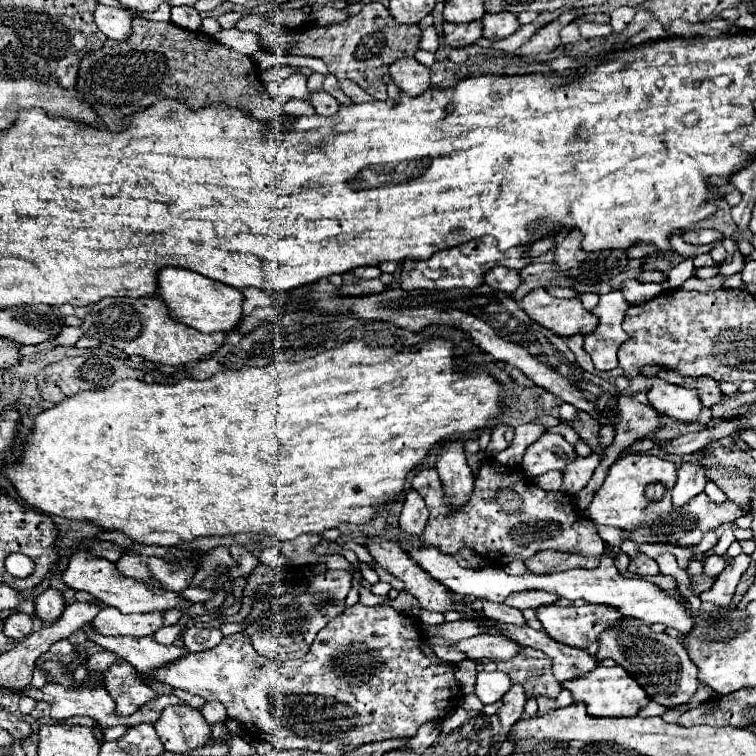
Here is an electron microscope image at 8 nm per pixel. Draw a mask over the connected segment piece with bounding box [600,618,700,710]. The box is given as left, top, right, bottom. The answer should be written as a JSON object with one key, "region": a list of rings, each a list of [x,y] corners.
{"region":[[[622,618],[620,626],[600,634],[600,660],[602,658],[612,658],[622,666],[632,678],[636,678],[648,698],[662,704],[666,710],[688,704],[700,684],[696,678],[698,668],[692,664],[678,638],[672,638],[666,632],[652,632],[650,624],[640,620]]]}

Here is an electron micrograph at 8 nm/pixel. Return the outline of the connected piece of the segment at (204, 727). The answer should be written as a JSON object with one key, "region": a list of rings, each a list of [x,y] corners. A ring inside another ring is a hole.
{"region":[[[186,704],[164,708],[154,728],[164,748],[178,754],[204,746],[210,736],[210,724],[204,720],[200,710]]]}

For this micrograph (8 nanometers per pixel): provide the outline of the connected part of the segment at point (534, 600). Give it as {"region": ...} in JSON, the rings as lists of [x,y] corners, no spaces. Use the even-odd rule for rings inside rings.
{"region":[[[524,590],[524,592],[514,592],[506,598],[506,604],[518,610],[526,610],[526,608],[538,608],[538,606],[546,606],[546,604],[554,604],[558,602],[560,596],[558,594],[548,594],[542,590]]]}

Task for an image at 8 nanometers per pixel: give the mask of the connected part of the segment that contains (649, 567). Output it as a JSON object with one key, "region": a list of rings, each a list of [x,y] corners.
{"region":[[[640,554],[640,556],[636,556],[636,558],[630,558],[628,572],[638,574],[638,576],[656,576],[660,570],[658,570],[658,564],[656,564],[652,558]]]}

